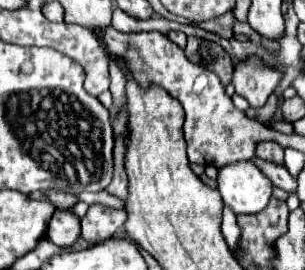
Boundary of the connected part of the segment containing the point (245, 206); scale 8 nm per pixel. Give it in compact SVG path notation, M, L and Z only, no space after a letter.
M252 161L220 167L216 181L224 205L236 215L258 213L272 197L272 183Z

